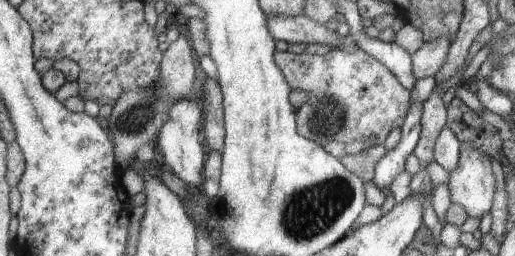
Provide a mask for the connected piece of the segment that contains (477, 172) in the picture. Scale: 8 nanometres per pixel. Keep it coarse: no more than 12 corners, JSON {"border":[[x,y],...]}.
{"border":[[462,144],[449,174],[452,203],[479,219],[499,185],[490,156]]}

